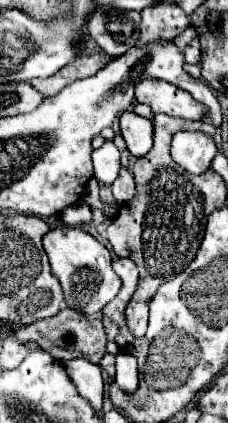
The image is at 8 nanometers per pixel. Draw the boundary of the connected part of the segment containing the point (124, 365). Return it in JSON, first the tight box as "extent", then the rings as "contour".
{"extent":[116,353,138,395],"contour":[[[118,353],[116,355],[116,385],[128,393],[128,395],[134,395],[138,391],[138,363],[132,355],[128,353]]]}

